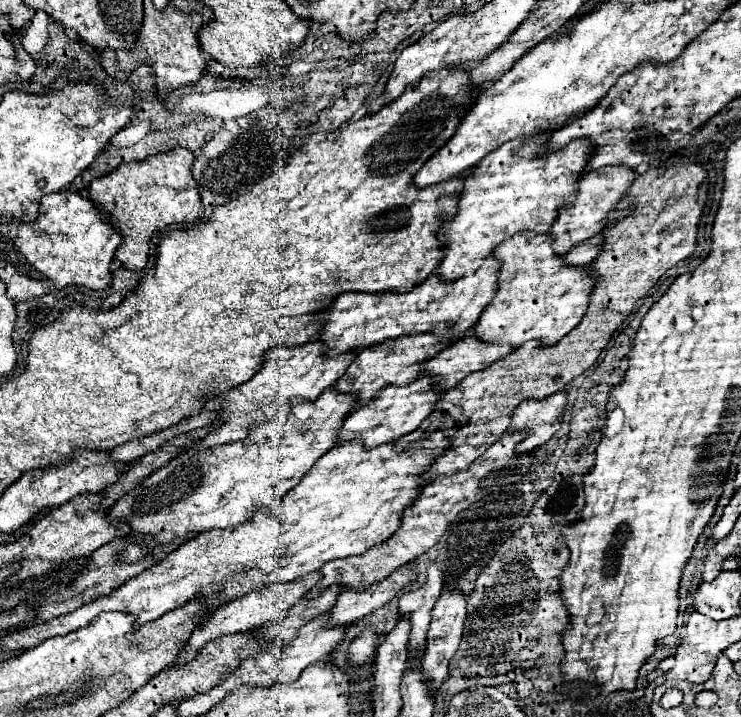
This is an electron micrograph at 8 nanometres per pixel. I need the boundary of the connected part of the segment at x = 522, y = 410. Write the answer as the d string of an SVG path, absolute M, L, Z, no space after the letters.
M564 390L544 398L544 400L524 400L510 418L510 428L506 434L526 434L526 438L518 444L518 454L526 454L548 442L560 424L560 416L566 406Z

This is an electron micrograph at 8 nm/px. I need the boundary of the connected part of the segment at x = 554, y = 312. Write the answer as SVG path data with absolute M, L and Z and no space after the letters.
M528 232L512 236L510 240L494 248L492 256L502 264L498 270L498 290L494 302L490 302L484 308L480 320L474 326L478 340L482 340L484 344L510 344L510 346L522 346L526 340L538 340L540 348L548 348L578 326L588 308L588 294L592 290L592 280L586 276L588 274L586 268L570 268L568 264L564 264L562 258L552 252L550 244L552 244L550 234Z

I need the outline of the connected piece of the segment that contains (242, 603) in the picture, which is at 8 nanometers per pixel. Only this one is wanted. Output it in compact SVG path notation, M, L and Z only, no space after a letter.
M312 572L312 574L306 574L306 576L300 576L292 582L286 582L286 584L268 584L268 586L262 586L262 588L256 588L252 590L250 594L242 596L242 598L236 598L228 604L224 604L222 608L218 608L204 624L200 624L200 628L196 628L192 632L192 636L186 640L186 644L182 646L180 654L176 656L174 664L172 666L182 666L182 664L188 664L190 660L194 660L194 656L198 654L198 650L210 642L210 640L216 640L216 638L222 638L226 634L238 634L238 632L246 632L250 628L258 628L266 622L272 622L272 620L282 620L290 606L294 606L316 582L318 582L320 574L318 572Z

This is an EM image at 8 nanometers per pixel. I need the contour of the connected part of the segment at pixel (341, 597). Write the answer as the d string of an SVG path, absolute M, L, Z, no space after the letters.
M398 568L382 582L372 584L364 592L356 590L342 590L338 594L336 604L330 610L330 626L342 626L356 622L358 618L382 608L386 602L390 602L404 586L408 586L412 580L416 580L416 574L410 568Z

